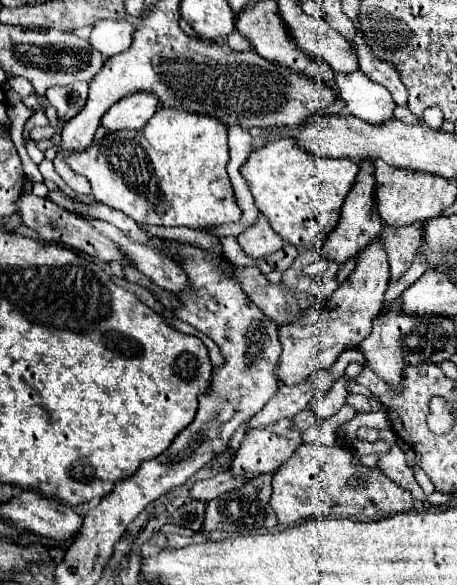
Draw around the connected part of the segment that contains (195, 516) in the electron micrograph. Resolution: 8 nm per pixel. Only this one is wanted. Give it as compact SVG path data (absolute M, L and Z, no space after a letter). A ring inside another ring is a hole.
M190 500L172 512L170 522L176 526L186 526L186 528L198 532L198 530L202 530L202 524L204 524L204 510L206 510L206 502Z

